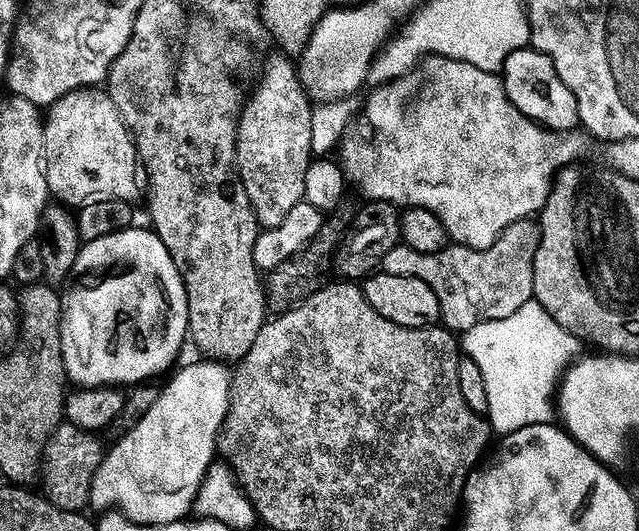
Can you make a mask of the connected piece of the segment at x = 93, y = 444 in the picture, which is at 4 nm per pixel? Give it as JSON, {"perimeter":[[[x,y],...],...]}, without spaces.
{"perimeter":[[[69,423],[57,425],[42,452],[40,489],[46,500],[64,511],[83,512],[90,505],[92,479],[103,456],[103,442],[95,434]]]}

